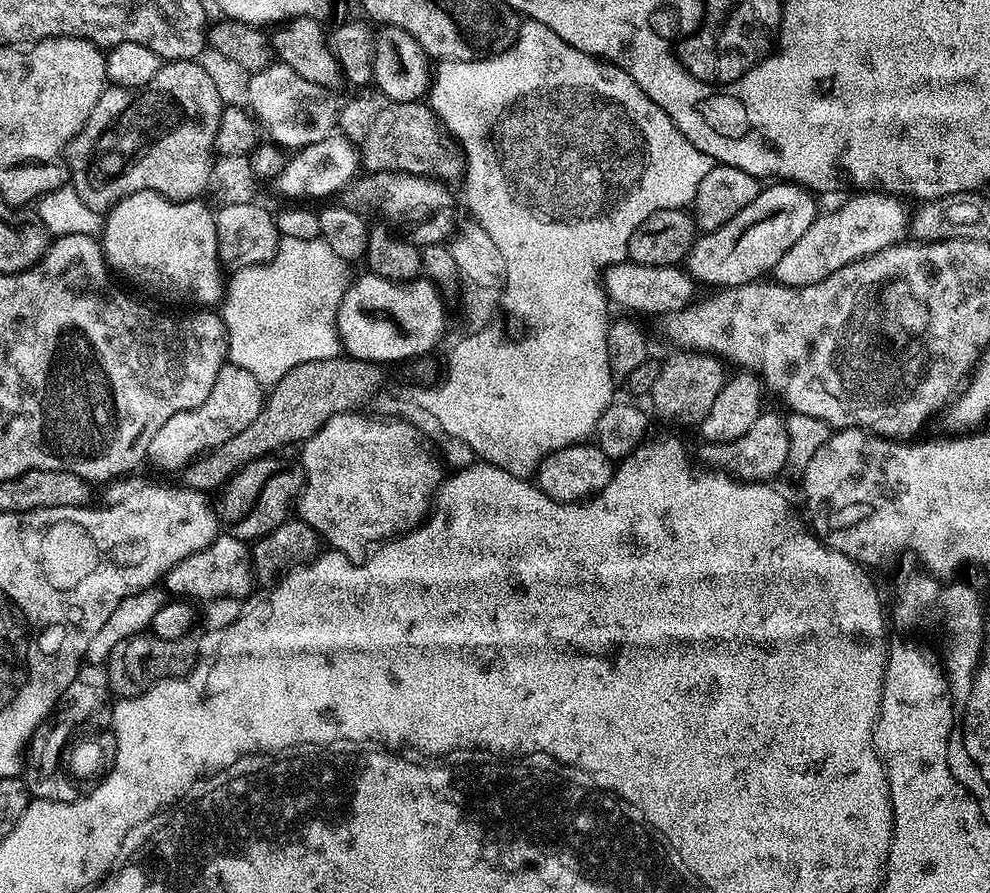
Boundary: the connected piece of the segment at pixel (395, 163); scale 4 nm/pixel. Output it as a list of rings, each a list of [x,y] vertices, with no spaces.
[[[376,94],[360,96],[339,109],[338,128],[358,145],[363,167],[369,171],[413,172],[452,186],[464,179],[464,151],[427,103],[394,102]]]

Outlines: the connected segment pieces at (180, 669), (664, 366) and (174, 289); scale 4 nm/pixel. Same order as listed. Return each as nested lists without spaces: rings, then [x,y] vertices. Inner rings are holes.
[[[139,634],[126,638],[114,646],[106,661],[108,668],[108,680],[106,684],[117,697],[127,698],[129,696],[140,696],[146,690],[157,687],[164,680],[178,680],[188,675],[196,665],[197,653],[192,652],[186,646],[187,643],[181,640],[163,640],[153,634]]]
[[[676,350],[676,353],[660,365],[658,379],[650,393],[651,411],[669,420],[672,424],[692,424],[698,426],[710,414],[710,405],[718,398],[718,390],[722,390],[726,379],[725,365],[717,357],[707,352]]]
[[[139,192],[138,194],[130,194],[124,200],[119,200],[114,207],[107,213],[104,226],[102,229],[102,247],[104,250],[104,258],[108,261],[109,269],[121,272],[128,280],[133,280],[136,284],[141,284],[144,288],[153,288],[156,292],[161,292],[164,296],[177,296],[180,300],[193,300],[196,306],[216,306],[223,301],[226,291],[225,281],[220,281],[221,265],[218,263],[216,254],[216,218],[213,209],[207,208],[203,204],[203,199],[193,198],[190,200],[168,200],[164,196],[160,196],[156,192]]]

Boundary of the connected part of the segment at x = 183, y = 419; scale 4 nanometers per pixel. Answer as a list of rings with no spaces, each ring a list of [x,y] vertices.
[[[231,362],[225,363],[214,382],[214,390],[210,390],[210,398],[206,398],[202,406],[174,414],[174,418],[170,418],[170,422],[166,422],[162,430],[154,434],[154,438],[150,438],[147,463],[164,472],[179,473],[193,460],[234,438],[234,434],[242,434],[242,430],[246,430],[246,426],[258,418],[265,399],[265,389],[260,380],[250,374],[250,370],[242,370],[242,366]]]

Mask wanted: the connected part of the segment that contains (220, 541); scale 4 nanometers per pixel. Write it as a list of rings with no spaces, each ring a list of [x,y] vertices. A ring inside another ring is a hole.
[[[231,534],[217,535],[213,544],[206,546],[206,550],[198,550],[182,558],[182,562],[178,562],[178,566],[171,568],[168,575],[163,577],[162,584],[176,598],[191,598],[199,602],[198,600],[224,600],[229,596],[237,602],[243,601],[254,592],[249,545]]]

